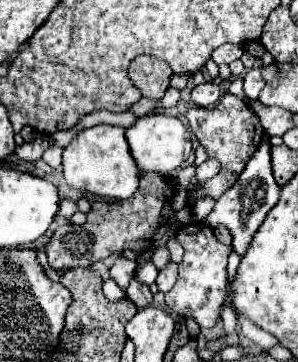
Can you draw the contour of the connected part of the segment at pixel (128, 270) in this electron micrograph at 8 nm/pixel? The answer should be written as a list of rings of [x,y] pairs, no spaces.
[[[118,258],[114,262],[114,266],[110,268],[110,278],[122,288],[126,290],[130,280],[134,278],[134,270],[136,270],[136,262],[134,260],[126,260],[126,258]]]

